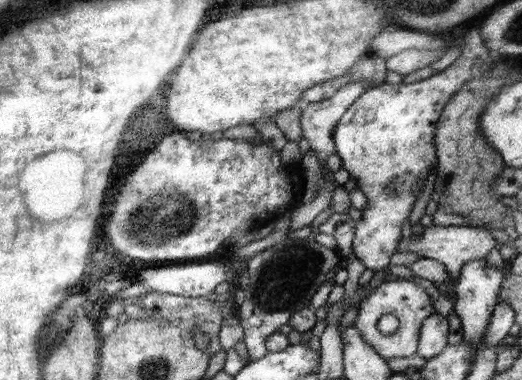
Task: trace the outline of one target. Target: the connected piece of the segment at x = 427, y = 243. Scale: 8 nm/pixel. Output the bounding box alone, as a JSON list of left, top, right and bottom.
[407,224,501,282]

